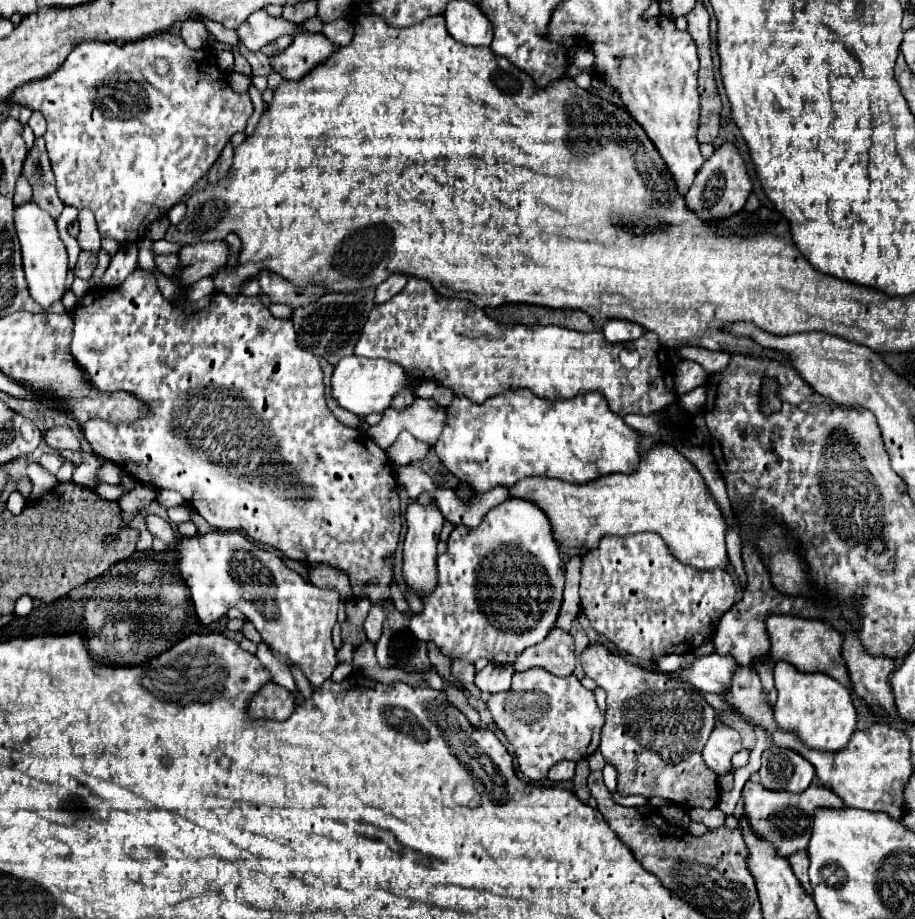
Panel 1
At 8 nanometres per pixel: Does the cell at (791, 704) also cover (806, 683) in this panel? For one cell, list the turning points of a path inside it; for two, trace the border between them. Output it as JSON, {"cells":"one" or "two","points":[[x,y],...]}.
{"cells":"one","points":[[801,687]]}

